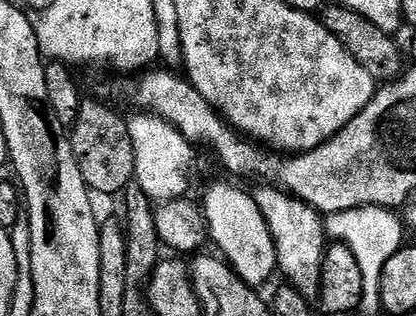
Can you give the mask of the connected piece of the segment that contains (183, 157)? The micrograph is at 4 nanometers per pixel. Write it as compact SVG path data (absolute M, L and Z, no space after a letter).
M143 111L135 115L137 117L127 118L130 139L134 143L135 184L140 185L154 203L173 201L185 196L189 192L188 176L192 173L192 142L161 117L153 117L151 113Z

